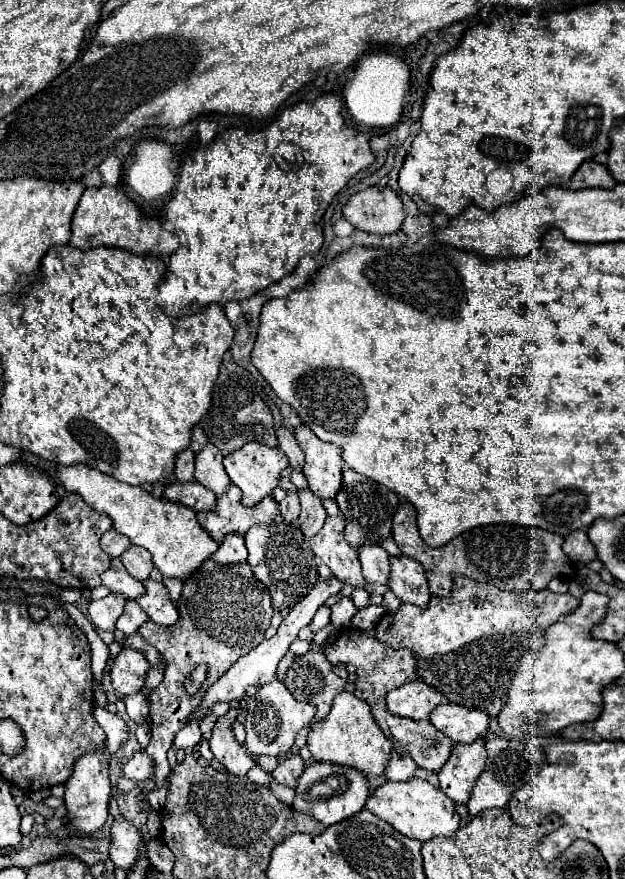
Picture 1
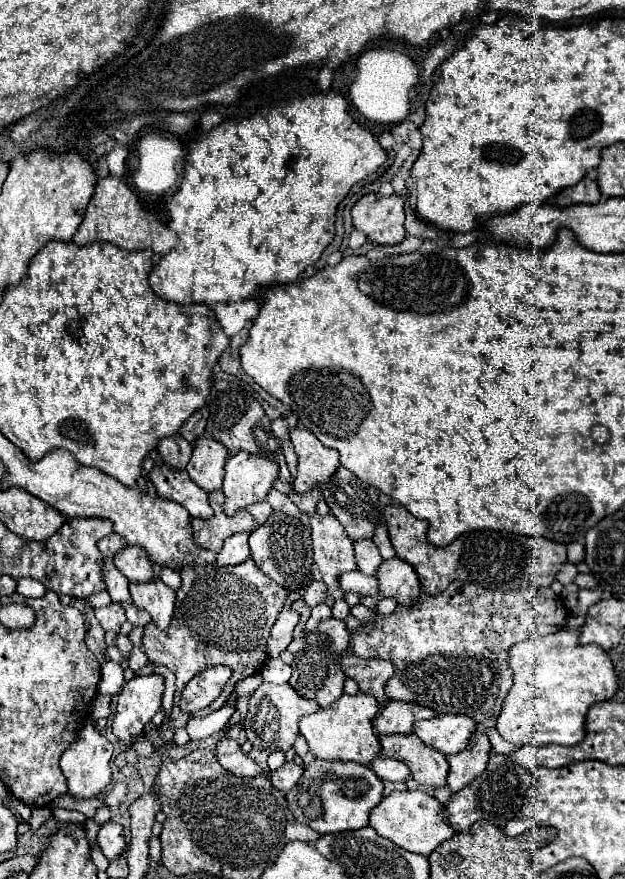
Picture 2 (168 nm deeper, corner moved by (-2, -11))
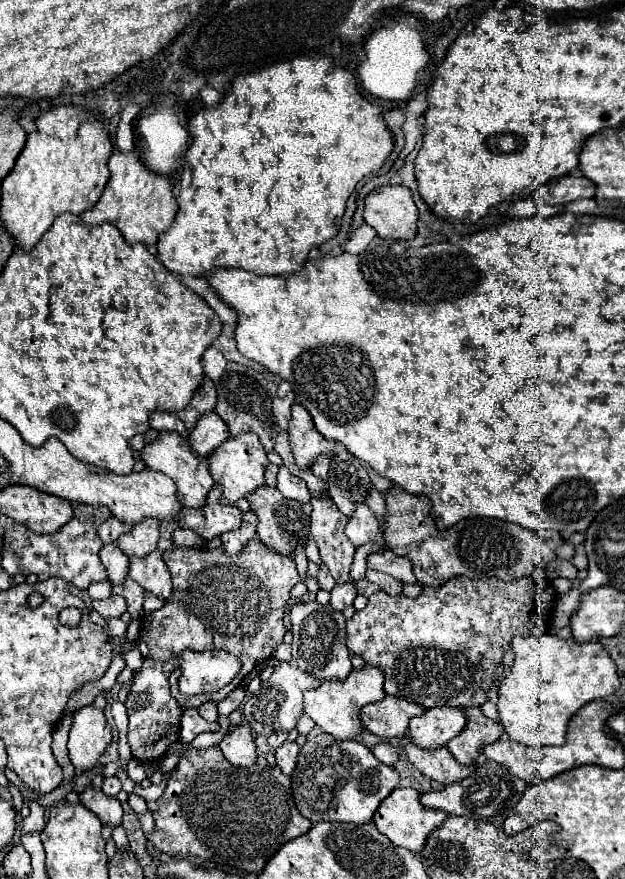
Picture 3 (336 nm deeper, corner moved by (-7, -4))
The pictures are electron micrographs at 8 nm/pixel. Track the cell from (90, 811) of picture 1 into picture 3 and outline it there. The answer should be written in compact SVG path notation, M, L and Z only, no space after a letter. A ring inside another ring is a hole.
M81 707L73 713L69 731L69 759L75 769L91 769L113 739L113 729L101 709Z

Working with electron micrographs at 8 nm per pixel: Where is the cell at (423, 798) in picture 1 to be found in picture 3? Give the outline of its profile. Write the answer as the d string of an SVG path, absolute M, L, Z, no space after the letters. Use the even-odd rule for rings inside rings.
M399 787L399 789L395 789L395 791L379 805L379 809L377 809L375 815L373 815L373 823L375 823L377 831L383 833L383 835L387 835L387 839L389 839L391 843L395 843L395 845L399 845L399 847L403 847L403 849L409 849L409 851L413 851L413 853L419 853L419 851L423 849L423 843L425 843L427 835L429 835L435 827L439 827L439 823L443 823L445 817L447 817L445 811L423 807L423 805L419 803L419 793L417 793L417 791L413 791L413 789L409 789L409 787L405 787L405 789Z

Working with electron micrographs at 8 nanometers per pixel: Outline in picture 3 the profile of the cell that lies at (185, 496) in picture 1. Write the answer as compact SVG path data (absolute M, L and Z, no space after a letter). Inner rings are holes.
M161 431L159 437L151 443L147 443L141 451L141 459L143 463L147 465L147 469L153 469L153 471L159 471L159 473L165 473L167 477L171 477L177 485L177 499L181 505L185 507L203 507L205 499L207 499L207 493L209 489L213 487L213 479L209 475L209 465L207 465L207 459L199 457L189 441L185 437L181 437L179 433L175 431Z

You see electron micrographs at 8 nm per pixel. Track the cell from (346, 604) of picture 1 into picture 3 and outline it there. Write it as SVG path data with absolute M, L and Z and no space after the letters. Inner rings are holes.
M335 583L331 589L331 607L335 611L343 611L345 607L353 605L353 599L357 597L357 585L355 583Z

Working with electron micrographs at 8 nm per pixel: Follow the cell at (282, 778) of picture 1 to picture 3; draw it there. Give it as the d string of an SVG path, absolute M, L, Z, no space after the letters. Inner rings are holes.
M285 741L281 747L275 749L275 757L277 757L277 767L285 773L291 775L297 763L297 755L299 755L299 745L295 741Z

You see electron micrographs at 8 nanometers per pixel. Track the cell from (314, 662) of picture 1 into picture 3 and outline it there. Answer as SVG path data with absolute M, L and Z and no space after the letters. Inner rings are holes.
M317 601L297 603L291 609L293 623L293 661L297 667L317 679L343 679L351 673L351 657L345 645L345 617L331 605L321 605Z

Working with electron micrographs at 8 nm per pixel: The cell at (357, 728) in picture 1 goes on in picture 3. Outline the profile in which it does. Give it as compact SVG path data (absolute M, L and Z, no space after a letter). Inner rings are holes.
M365 665L363 669L353 669L345 679L325 679L317 689L309 689L305 695L305 713L335 739L355 739L363 729L359 723L359 709L367 703L377 703L385 697L383 691L383 671L379 667Z

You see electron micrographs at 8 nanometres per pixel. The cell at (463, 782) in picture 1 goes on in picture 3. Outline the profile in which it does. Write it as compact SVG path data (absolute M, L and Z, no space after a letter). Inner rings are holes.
M465 707L463 713L467 717L467 725L447 743L447 749L459 763L473 765L479 755L479 747L495 743L503 735L503 727L501 723L485 717L479 707Z

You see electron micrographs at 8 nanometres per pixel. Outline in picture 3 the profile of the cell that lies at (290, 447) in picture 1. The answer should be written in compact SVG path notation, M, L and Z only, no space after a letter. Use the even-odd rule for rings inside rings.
M289 393L283 399L281 397L273 397L271 409L273 409L273 415L275 415L275 419L277 419L281 429L287 429L287 421L291 417L291 405L293 405L293 393Z

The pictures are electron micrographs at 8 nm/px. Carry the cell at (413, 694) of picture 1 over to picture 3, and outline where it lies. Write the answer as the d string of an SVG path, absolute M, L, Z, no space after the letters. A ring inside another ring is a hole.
M385 695L383 701L365 705L359 711L359 719L363 727L373 735L381 739L393 739L393 737L403 737L407 733L407 723L411 721L411 717L421 715L423 711L425 711L423 707L411 701Z

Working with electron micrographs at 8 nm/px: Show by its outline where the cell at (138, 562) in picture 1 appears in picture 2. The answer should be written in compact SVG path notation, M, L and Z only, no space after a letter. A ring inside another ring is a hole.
M126 546L118 558L114 558L116 568L134 584L146 584L154 578L152 562L146 558L144 550L138 550L134 546Z

